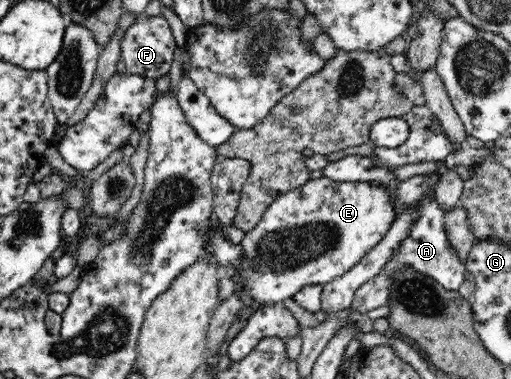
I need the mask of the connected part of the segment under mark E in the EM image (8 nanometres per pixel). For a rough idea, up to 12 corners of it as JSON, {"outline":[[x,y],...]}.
{"outline":[[312,178],[241,242],[248,303],[354,267],[395,219],[381,185]]}

